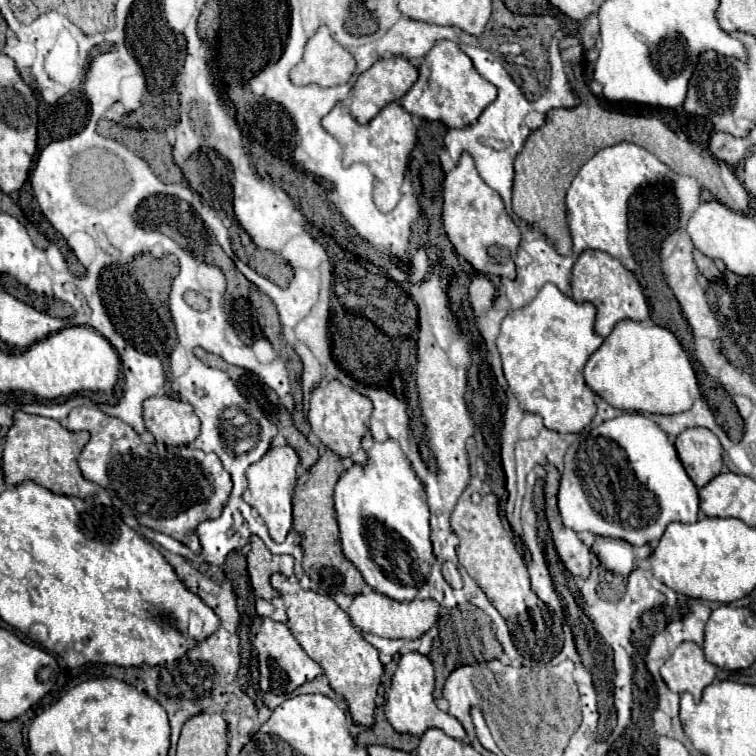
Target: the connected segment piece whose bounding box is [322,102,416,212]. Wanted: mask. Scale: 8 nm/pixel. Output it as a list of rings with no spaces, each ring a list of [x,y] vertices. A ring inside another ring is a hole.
[[[392,102],[388,104],[370,124],[362,126],[358,124],[346,106],[336,104],[334,110],[324,116],[322,126],[328,134],[332,134],[340,144],[342,144],[342,166],[346,170],[346,174],[352,174],[350,164],[366,164],[376,182],[374,182],[374,202],[382,212],[392,212],[392,208],[396,208],[398,200],[400,200],[400,186],[404,182],[404,172],[408,168],[408,158],[410,152],[416,146],[416,128],[412,124],[412,116],[398,104]]]

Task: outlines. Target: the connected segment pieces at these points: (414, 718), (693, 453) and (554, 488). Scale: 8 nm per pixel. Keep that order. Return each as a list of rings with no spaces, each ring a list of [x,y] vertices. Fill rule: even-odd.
[[[418,652],[402,654],[402,658],[398,660],[398,668],[392,676],[392,688],[388,692],[388,702],[386,702],[388,722],[392,724],[392,728],[398,734],[422,736],[428,728],[440,728],[440,730],[444,730],[446,736],[464,740],[466,732],[464,732],[462,724],[454,716],[436,708],[432,692],[434,692],[434,668],[432,668],[430,660]]]
[[[688,428],[676,438],[676,452],[690,480],[702,488],[722,468],[722,446],[708,428]]]
[[[544,464],[544,468],[546,468],[546,486],[544,486],[546,518],[548,518],[554,546],[558,550],[560,560],[564,562],[566,570],[572,576],[588,578],[590,576],[590,548],[578,538],[578,534],[574,530],[564,528],[564,524],[560,520],[558,506],[556,506],[556,492],[558,492],[558,484],[560,484],[560,474],[552,464]]]

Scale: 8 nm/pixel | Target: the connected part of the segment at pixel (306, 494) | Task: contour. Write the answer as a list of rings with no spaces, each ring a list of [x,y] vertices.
[[[326,450],[320,460],[296,482],[296,494],[292,500],[294,506],[294,530],[300,532],[300,546],[304,552],[304,572],[320,586],[320,592],[334,594],[344,592],[348,596],[356,596],[364,588],[362,574],[354,568],[354,564],[344,556],[340,548],[336,510],[332,502],[332,490],[342,474],[342,458],[332,450]]]

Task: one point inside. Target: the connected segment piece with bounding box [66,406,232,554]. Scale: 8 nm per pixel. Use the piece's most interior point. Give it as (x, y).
(170, 493)

